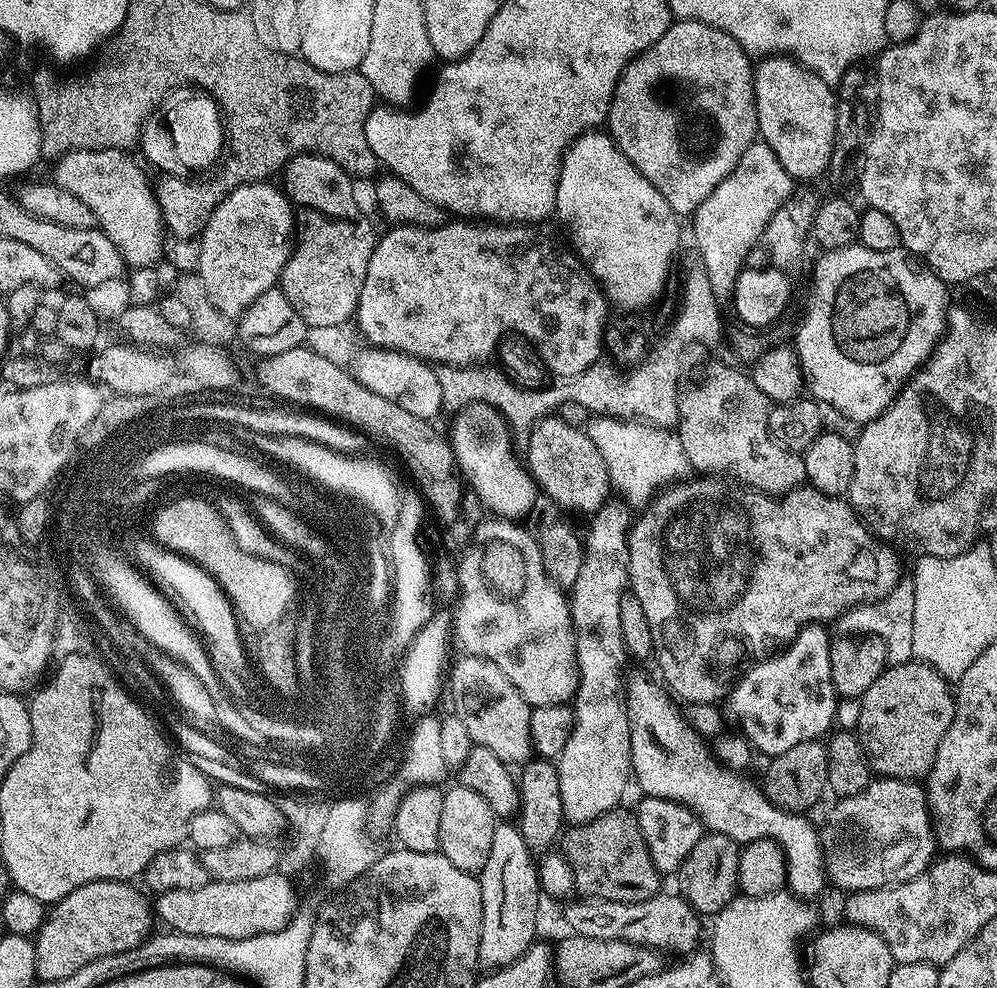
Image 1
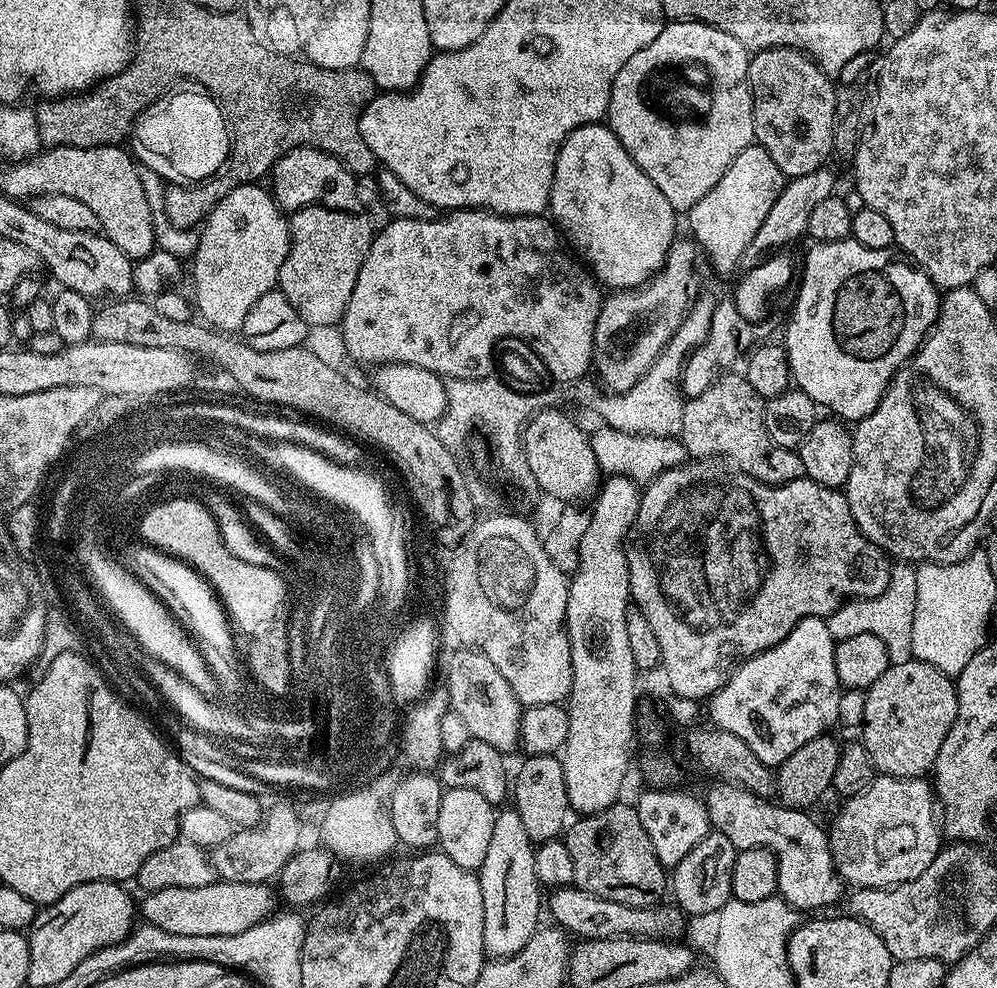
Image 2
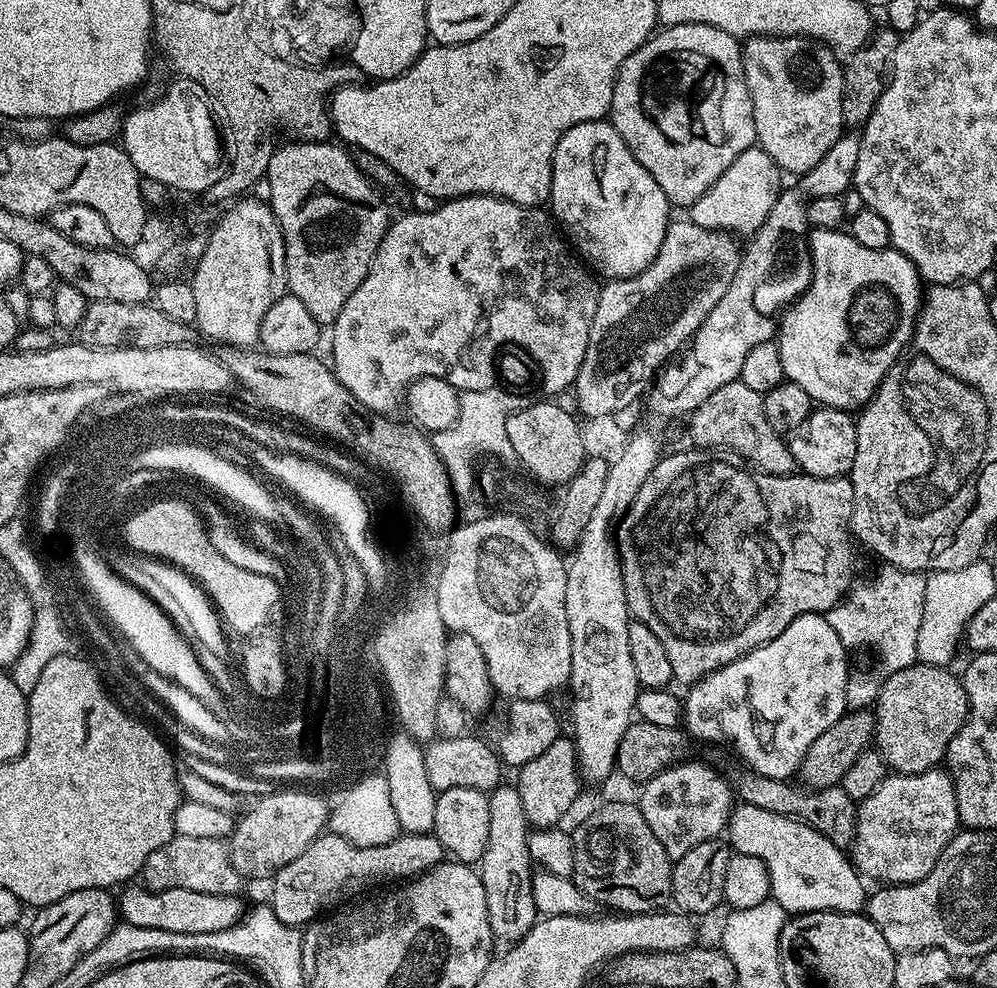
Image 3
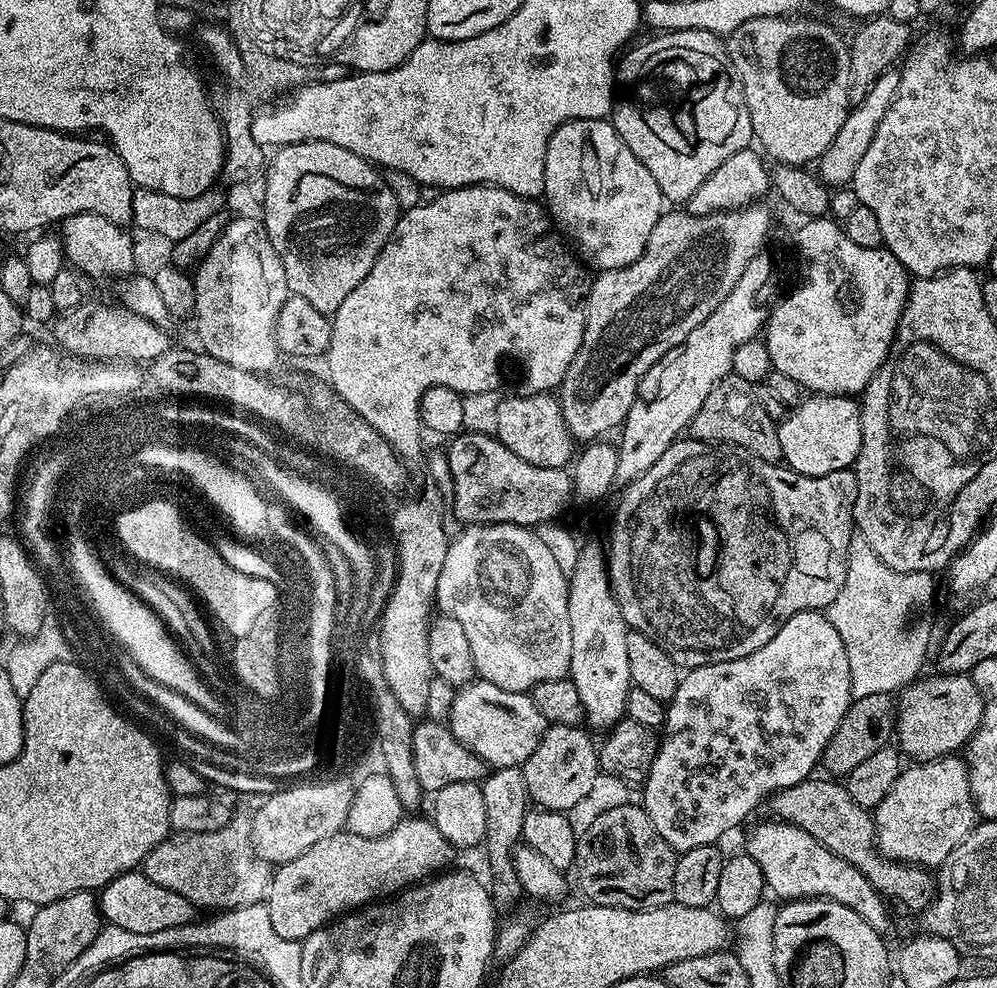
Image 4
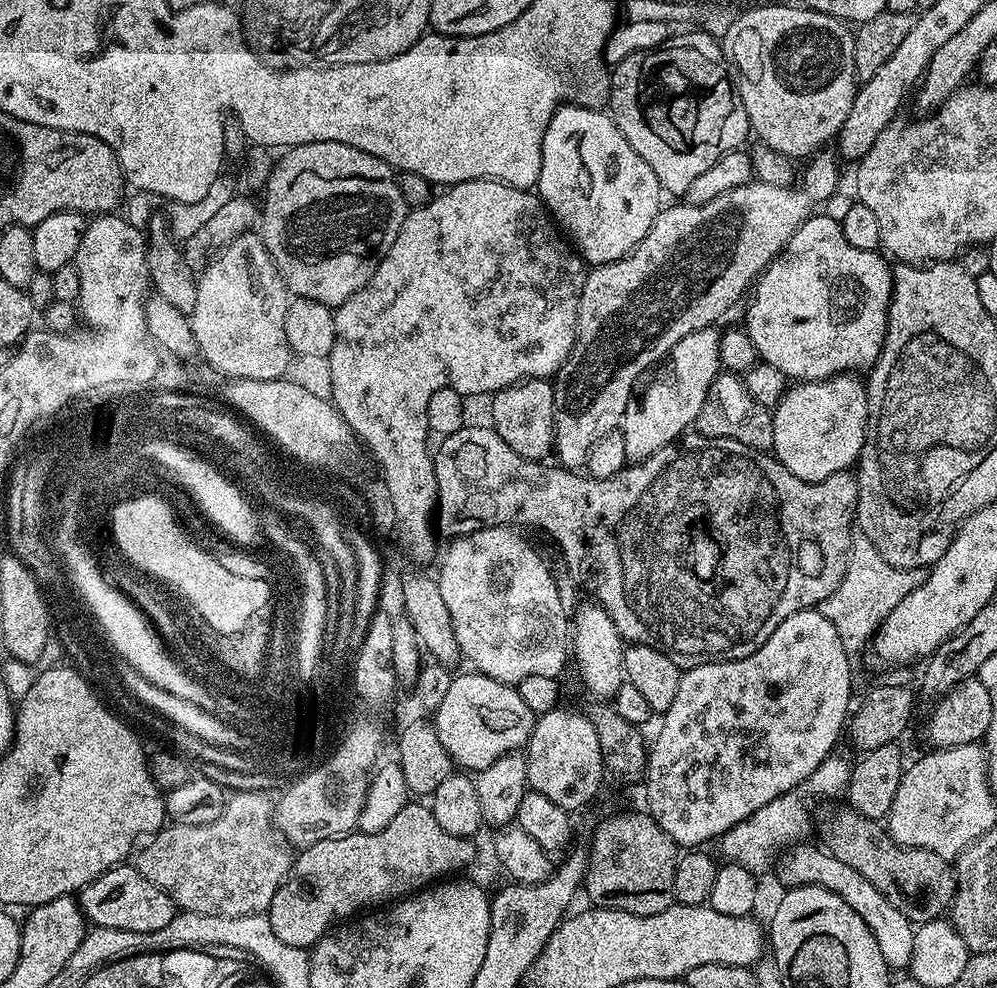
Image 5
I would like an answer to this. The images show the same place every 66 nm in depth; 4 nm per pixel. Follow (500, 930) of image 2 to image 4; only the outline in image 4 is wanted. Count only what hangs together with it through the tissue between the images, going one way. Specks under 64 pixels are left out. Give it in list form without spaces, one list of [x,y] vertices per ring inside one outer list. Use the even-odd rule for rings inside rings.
[[[497,768],[489,771],[480,784],[482,799],[486,805],[486,834],[484,844],[488,848],[488,868],[492,871],[490,891],[497,906],[516,904],[522,900],[522,889],[515,873],[513,853],[522,840],[522,822],[530,807],[526,778],[520,768]]]

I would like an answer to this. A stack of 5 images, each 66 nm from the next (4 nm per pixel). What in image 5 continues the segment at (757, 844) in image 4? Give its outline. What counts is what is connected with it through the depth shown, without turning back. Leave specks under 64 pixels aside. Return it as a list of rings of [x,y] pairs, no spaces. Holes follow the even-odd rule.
[[[801,842],[792,845],[777,859],[774,865],[774,872],[780,875],[780,880],[784,886],[795,886],[798,884],[817,884],[842,898],[866,926],[870,926],[870,934],[874,934],[874,942],[878,942],[878,950],[882,950],[882,958],[886,958],[889,969],[907,969],[912,962],[914,954],[914,938],[916,933],[913,924],[908,921],[906,914],[898,910],[885,896],[878,894],[854,866],[846,866],[846,862],[838,862],[823,847],[815,848],[812,842]]]

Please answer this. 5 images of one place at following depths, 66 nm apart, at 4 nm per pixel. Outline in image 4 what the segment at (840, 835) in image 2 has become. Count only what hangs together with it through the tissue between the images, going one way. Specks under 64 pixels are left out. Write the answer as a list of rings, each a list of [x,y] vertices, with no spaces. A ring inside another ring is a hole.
[[[953,754],[908,767],[901,771],[898,782],[890,786],[890,794],[874,809],[876,847],[891,860],[936,870],[950,850],[972,833],[978,820],[976,804],[970,794],[968,765]]]

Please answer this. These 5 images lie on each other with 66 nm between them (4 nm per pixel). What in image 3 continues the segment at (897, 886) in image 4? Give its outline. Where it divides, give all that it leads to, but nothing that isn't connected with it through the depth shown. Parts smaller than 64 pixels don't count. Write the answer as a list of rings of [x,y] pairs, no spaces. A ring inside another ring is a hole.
[[[754,770],[743,771],[737,774],[736,780],[734,779],[735,795],[743,803],[762,806],[762,810],[770,810],[774,814],[793,816],[803,824],[808,824],[814,830],[818,830],[826,838],[830,838],[830,842],[834,842],[839,848],[847,849],[851,845],[852,839],[856,837],[858,804],[850,798],[850,794],[846,794],[842,786],[809,790],[796,782],[766,778]]]

